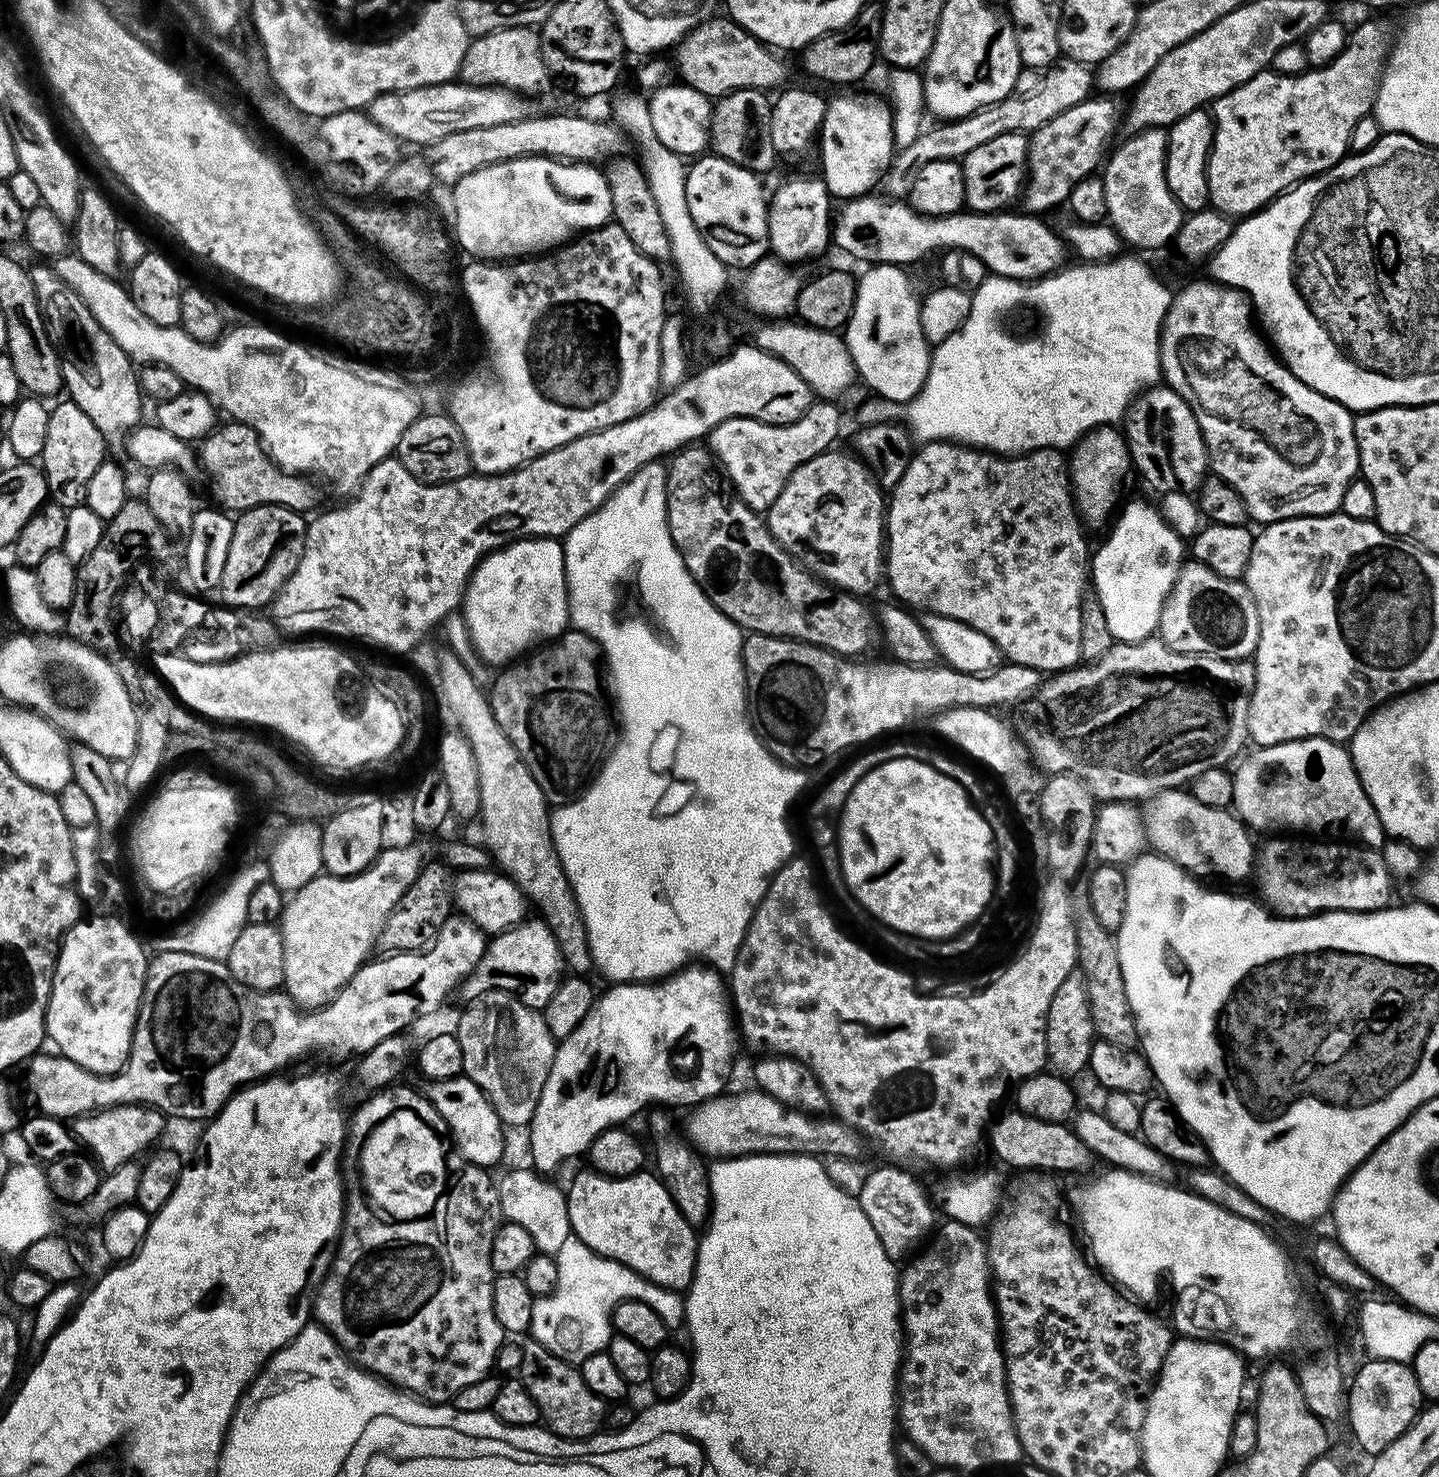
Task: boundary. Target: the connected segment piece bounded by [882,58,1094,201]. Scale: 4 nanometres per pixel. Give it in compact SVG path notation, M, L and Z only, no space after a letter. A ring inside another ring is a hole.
M1061 58L1045 68L1024 68L1018 82L1014 82L1014 90L1006 94L996 104L980 108L968 116L958 120L937 123L937 128L925 127L920 136L910 146L897 151L882 179L883 195L893 200L903 201L918 178L918 170L926 166L926 162L939 160L960 160L970 150L982 146L982 142L990 142L990 138L998 138L998 134L1022 132L1031 134L1039 130L1044 123L1057 118L1064 110L1078 106L1089 99L1094 92L1094 72L1089 65Z

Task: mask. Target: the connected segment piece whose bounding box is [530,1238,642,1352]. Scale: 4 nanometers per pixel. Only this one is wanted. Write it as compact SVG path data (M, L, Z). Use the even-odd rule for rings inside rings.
M569 1238L562 1250L555 1253L556 1267L560 1269L560 1282L554 1295L541 1296L532 1302L532 1326L530 1335L546 1350L555 1351L556 1345L556 1312L560 1316L576 1316L580 1307L588 1303L594 1311L611 1309L622 1300L631 1300L637 1295L636 1287L642 1284L641 1277L632 1269L616 1260L609 1260L592 1252L577 1238Z

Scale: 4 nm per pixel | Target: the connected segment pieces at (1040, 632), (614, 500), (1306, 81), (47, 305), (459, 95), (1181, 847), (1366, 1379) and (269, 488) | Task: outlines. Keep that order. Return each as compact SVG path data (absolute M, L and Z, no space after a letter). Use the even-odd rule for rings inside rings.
M934 440L925 443L921 448L924 449L922 449L921 452L919 449L919 451L913 455L912 461L908 464L906 474L902 474L898 486L891 489L890 499L886 504L886 584L892 587L893 594L897 596L893 597L895 597L897 601L903 602L908 606L917 604L920 610L924 612L938 612L946 618L954 618L958 622L962 622L966 626L970 626L974 630L986 634L986 638L990 638L990 642L994 642L999 646L1001 653L1008 654L1011 648L1016 648L1017 654L1020 655L1017 656L1019 663L1030 666L1031 668L1039 668L1041 673L1055 674L1064 671L1065 668L1077 667L1082 660L1080 657L1080 647L1082 646L1082 610L1080 607L1086 595L1084 583L1088 584L1090 580L1090 548L1088 552L1088 540L1084 537L1085 525L1082 523L1082 517L1076 507L1073 489L1070 487L1070 464L1066 459L1065 453L1054 448L1040 448L1037 452L1026 452L1014 456L1001 456L995 452L986 452L983 448L969 448L967 444L953 444L946 440Z
M653 462L645 464L639 468L634 475L632 475L620 488L613 492L602 507L597 508L582 520L578 522L577 526L571 528L563 539L564 545L564 573L567 576L567 590L569 602L569 621L571 625L580 633L588 636L589 639L596 641L600 647L601 653L604 654L608 660L608 666L612 672L614 680L614 688L616 690L616 700L620 703L620 712L618 708L618 720L622 725L622 735L617 739L616 746L612 753L604 761L601 769L596 774L596 779L584 789L579 798L573 799L571 802L564 802L560 809L551 813L550 819L552 821L552 841L556 847L558 858L562 862L562 866L566 870L568 880L572 883L574 894L578 898L578 906L584 915L586 922L586 930L588 931L588 945L592 951L592 963L595 971L601 972L602 975L608 979L608 982L655 982L664 979L665 976L671 976L673 972L680 971L681 968L691 965L693 962L707 962L712 966L719 966L721 969L731 969L732 963L736 960L736 955L740 949L740 943L744 940L744 935L748 929L749 922L752 921L752 915L756 912L756 908L760 905L760 899L764 893L768 891L768 882L776 875L776 871L782 865L787 864L789 860L793 859L794 852L792 852L792 828L788 825L788 811L792 808L792 803L800 796L800 791L804 788L804 776L799 767L789 766L782 760L777 760L772 753L768 752L766 746L762 742L753 740L751 732L748 730L747 724L741 717L741 673L744 670L744 661L742 653L744 650L745 633L742 631L740 625L736 624L730 618L726 618L726 614L722 614L722 610L718 610L710 602L710 598L704 593L700 583L695 580L690 574L690 570L686 570L686 566L682 562L680 552L674 546L673 536L669 532L668 512L667 512L667 467L660 462ZM640 595L642 600L641 606L646 608L646 617L640 614L640 606L636 600Z
M1364 20L1357 28L1353 27L1351 29L1348 45L1342 50L1342 54L1338 54L1338 58L1334 58L1334 62L1330 62L1321 68L1312 68L1297 76L1287 76L1281 72L1265 70L1258 73L1254 78L1250 78L1250 82L1240 84L1224 96L1219 96L1217 100L1213 100L1210 105L1210 115L1214 125L1212 130L1212 149L1208 155L1208 169L1206 170L1209 205L1229 218L1251 216L1253 212L1259 212L1265 204L1287 192L1293 184L1299 184L1301 180L1309 180L1311 176L1319 176L1320 173L1334 167L1339 160L1343 160L1345 156L1349 155L1348 143L1350 142L1350 134L1354 130L1354 126L1358 126L1360 119L1373 111L1376 103L1376 92L1380 89L1380 77L1384 71L1393 43L1393 29L1388 29L1380 20Z
M40 262L35 269L31 269L30 275L34 294L38 298L40 313L44 319L44 325L48 331L48 339L51 340L53 348L56 349L56 357L60 360L60 379L63 387L68 388L67 395L98 426L98 430L103 432L105 437L112 438L121 432L127 433L141 423L140 400L142 393L137 369L134 361L131 360L98 326L94 314L86 310L86 302L74 294L66 286L55 272L52 266Z
M460 82L429 84L404 92L387 92L371 101L366 112L378 126L390 131L397 139L423 146L431 146L447 134L478 126L502 126L506 122L527 120L530 115L529 99L521 92L498 88L495 84L474 87Z
M1169 790L1159 792L1143 805L1144 835L1151 851L1158 856L1172 860L1179 868L1197 877L1221 876L1224 880L1244 880L1253 875L1258 855L1257 845L1252 845L1253 833L1247 824L1236 815L1235 811L1226 808L1202 806L1188 790Z
M1367 1359L1348 1390L1346 1416L1355 1440L1369 1456L1377 1456L1404 1433L1416 1419L1423 1396L1414 1371L1407 1363Z
M239 422L221 423L198 444L198 460L212 479L216 491L215 503L232 514L249 512L263 504L280 504L284 508L305 510L316 504L316 488L311 479L300 474L284 472L268 457L260 436L249 426Z

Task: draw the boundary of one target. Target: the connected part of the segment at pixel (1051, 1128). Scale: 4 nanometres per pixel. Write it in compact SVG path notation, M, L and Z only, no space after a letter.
M1011 1110L1004 1117L993 1119L986 1132L986 1144L1004 1164L1012 1168L1041 1168L1041 1173L1072 1172L1084 1168L1094 1160L1092 1151L1077 1138L1067 1123L1055 1124L1026 1116L1019 1110Z

